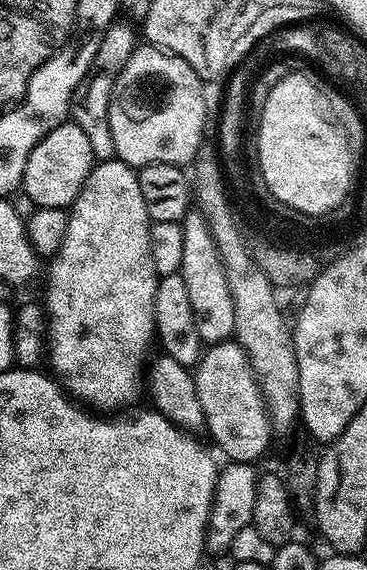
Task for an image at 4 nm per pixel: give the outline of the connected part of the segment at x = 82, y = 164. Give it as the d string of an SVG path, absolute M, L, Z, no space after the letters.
M66 122L55 126L55 130L47 133L27 158L21 179L24 195L29 196L33 205L39 208L68 209L79 190L83 190L83 182L87 182L87 174L93 169L94 163L91 141L77 124Z

